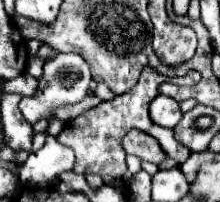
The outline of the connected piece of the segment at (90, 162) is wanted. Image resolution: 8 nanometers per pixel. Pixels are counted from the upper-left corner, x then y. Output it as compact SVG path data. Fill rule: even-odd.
M144 69L142 77L140 77L140 81L136 83L134 89L122 93L120 97L114 97L112 101L104 101L104 103L96 105L94 109L78 115L76 119L72 119L64 127L64 131L58 135L58 139L76 153L76 163L74 163L76 173L98 173L98 175L102 175L104 181L110 181L110 183L118 183L120 179L130 177L130 171L126 169L126 163L124 163L126 153L120 145L122 137L130 129L138 129L138 131L144 131L144 133L156 137L162 151L165 151L168 157L174 159L176 165L182 165L190 157L188 147L184 147L182 143L178 143L174 139L174 131L154 125L150 115L148 115L148 105L158 95L158 87L164 81L172 81L172 79L164 77L164 75L158 75L152 69Z

